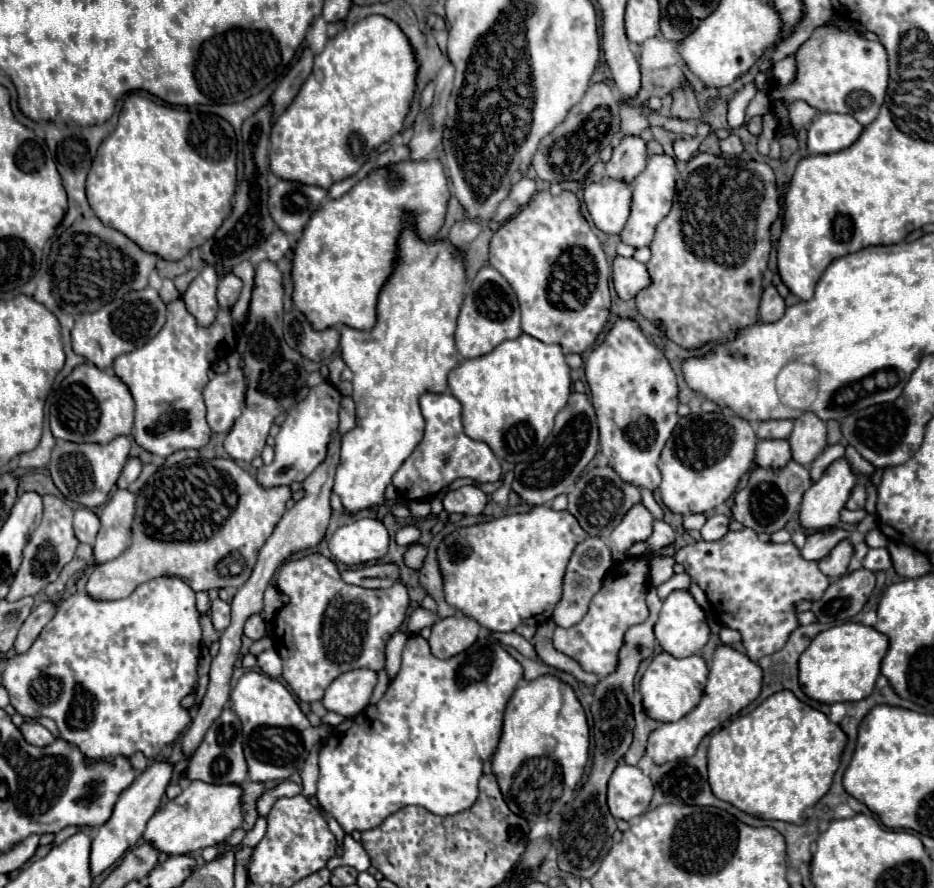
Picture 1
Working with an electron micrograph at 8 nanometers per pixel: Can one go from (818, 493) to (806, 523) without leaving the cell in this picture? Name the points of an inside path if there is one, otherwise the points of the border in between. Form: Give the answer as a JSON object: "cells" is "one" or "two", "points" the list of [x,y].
{"cells":"one","points":[[819,509]]}

